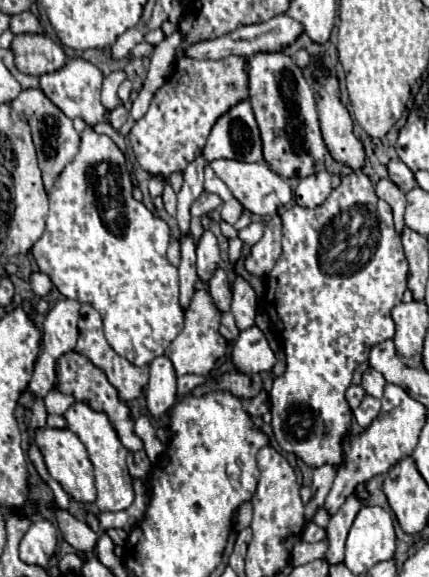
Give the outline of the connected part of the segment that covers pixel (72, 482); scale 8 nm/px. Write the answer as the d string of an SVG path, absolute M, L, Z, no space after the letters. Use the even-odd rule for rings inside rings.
M42 427L42 429L36 429L34 445L40 449L50 477L56 479L66 493L70 493L76 501L84 501L84 503L96 501L94 473L92 473L92 467L90 467L90 459L88 459L86 447L78 439L78 435L74 435L70 429Z

